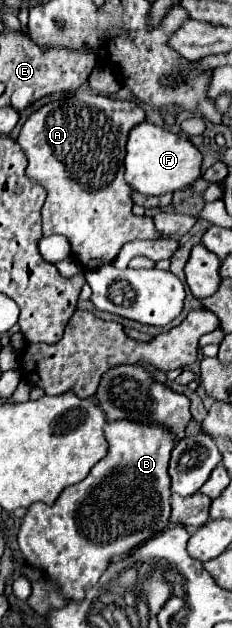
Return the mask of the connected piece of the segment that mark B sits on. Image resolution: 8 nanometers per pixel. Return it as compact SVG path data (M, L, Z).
M112 421L106 425L106 441L110 443L108 455L100 459L88 477L76 485L66 487L56 503L34 503L22 519L18 531L18 545L26 565L42 571L58 585L66 601L82 601L92 581L98 581L114 557L126 555L140 547L152 535L168 529L170 523L170 479L168 459L174 447L172 435L160 425L142 425L132 421Z

